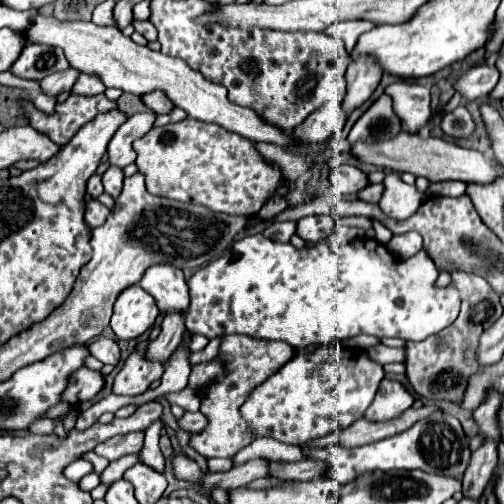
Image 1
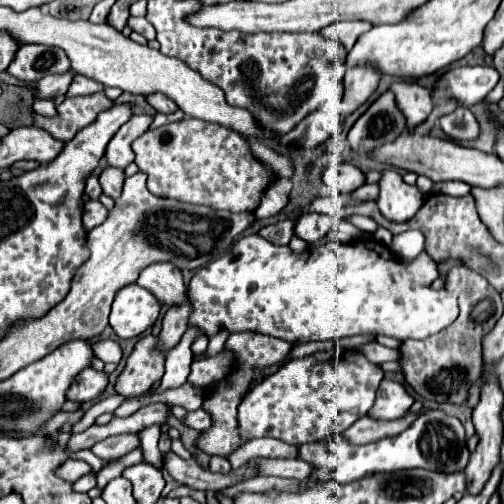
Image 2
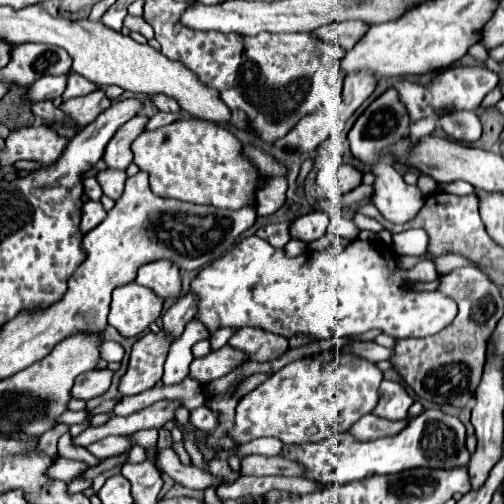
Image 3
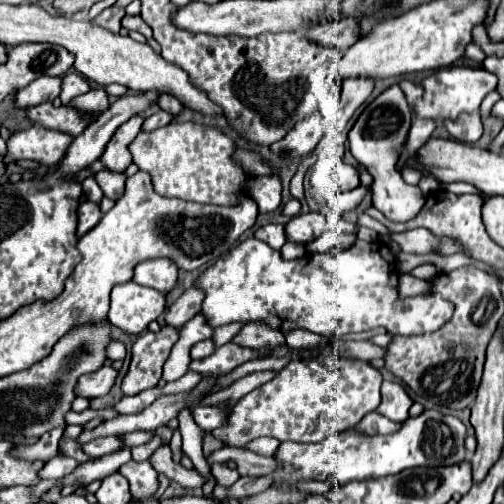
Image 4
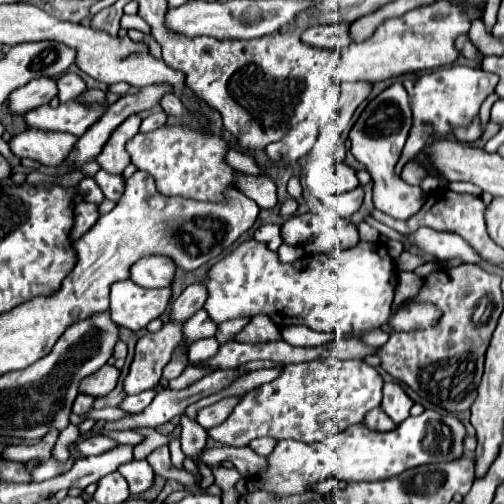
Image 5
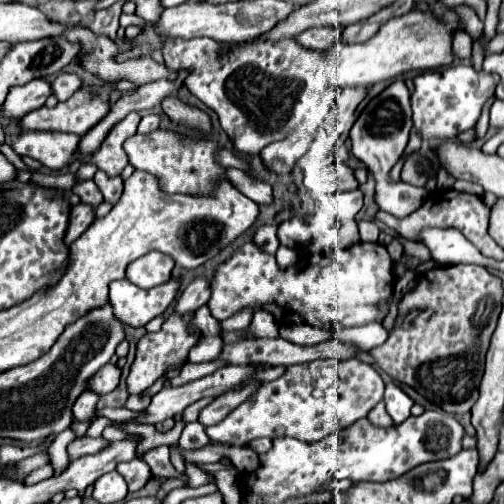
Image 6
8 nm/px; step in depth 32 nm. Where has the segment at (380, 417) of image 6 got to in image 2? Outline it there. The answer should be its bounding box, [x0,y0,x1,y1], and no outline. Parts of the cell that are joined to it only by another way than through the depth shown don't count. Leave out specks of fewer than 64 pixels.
[344,412,416,444]

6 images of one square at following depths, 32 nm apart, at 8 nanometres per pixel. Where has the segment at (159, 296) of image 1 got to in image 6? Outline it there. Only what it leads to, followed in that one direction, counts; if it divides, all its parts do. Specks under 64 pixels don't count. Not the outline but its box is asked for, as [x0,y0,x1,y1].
[126,250,174,288]

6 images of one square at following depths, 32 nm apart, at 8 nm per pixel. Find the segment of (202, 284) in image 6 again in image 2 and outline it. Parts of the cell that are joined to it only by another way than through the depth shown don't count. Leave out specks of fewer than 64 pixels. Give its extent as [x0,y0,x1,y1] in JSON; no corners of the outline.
[160,300,192,350]

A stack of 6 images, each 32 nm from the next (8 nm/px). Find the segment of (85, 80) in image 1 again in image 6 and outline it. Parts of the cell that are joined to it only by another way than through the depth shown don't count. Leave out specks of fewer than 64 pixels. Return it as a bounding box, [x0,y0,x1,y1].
[50,74,82,102]

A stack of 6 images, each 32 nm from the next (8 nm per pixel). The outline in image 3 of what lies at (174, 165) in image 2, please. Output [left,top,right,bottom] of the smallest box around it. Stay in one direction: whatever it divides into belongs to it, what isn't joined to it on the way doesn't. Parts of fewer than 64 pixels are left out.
[132,120,260,208]

